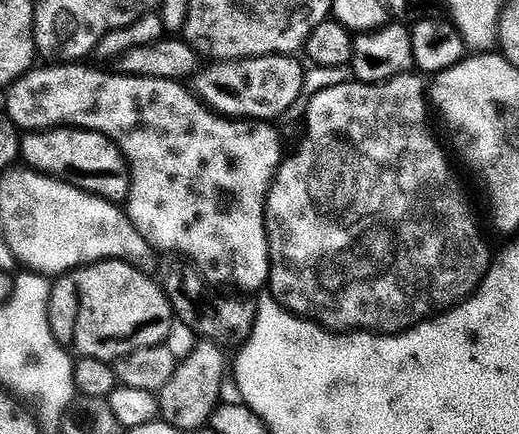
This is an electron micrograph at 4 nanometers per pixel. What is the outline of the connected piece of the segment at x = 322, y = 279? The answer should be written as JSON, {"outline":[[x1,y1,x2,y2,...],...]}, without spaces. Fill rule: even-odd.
{"outline":[[403,75,401,77,394,78,393,81,386,81,382,85,363,85,361,81,357,79,350,79,350,82,347,85,334,85,331,89,326,89,323,93,318,93,314,98,310,101,310,114,306,117,306,125,304,129,304,135,312,135,312,143,320,143,320,145,314,145,312,149,314,151,320,151,320,159,322,159,322,163,320,163,320,173,318,173,318,177,324,173,324,175,330,175,330,177,324,177,326,179,326,183,320,183,322,185,322,191,314,191,314,189,308,189,308,187,300,187,298,191,296,191,296,187,292,189,292,187,286,187,286,183,284,183,284,187,280,187,278,189,278,197,274,197,271,193,267,193,266,195,266,238,270,241,270,279,268,282,268,289,271,293,273,300,277,301,279,305,282,306,283,309,289,309,291,313,294,314,295,317,303,318,307,321,313,321,314,324,322,326,324,329,329,329,331,333,337,333,339,335,353,335,355,333,376,333,378,334,378,339,390,339,390,341,395,342,396,337,408,337,410,335,410,331,414,331,418,325,428,325,428,323,436,323,438,319,446,319,446,315,453,316,456,315,457,312,461,312,461,306,466,304,467,301,470,300,471,297,477,293,478,288,482,285,482,280,486,278,488,272,488,264,486,265,486,241,482,238,482,229,478,226,478,221,474,218,474,209,470,206,470,201,466,198,466,193,462,190,462,185,460,182,454,178,454,173,450,170,450,161,446,158,446,153,444,150,438,146,438,141,434,138,434,133,430,130,430,125,426,122,426,109,428,113,428,97,424,92,424,85,422,89,422,81,418,77,414,77,415,75],[332,135,336,135,336,149,334,149,334,155,336,155,336,163,332,163,332,167,334,167,334,177,332,177,332,173,328,171,324,171,324,163,326,163,326,151,330,151,330,149,326,149,326,147,330,147,330,139,332,139],[318,197,320,197,320,209,316,209,314,205,318,203]]}

